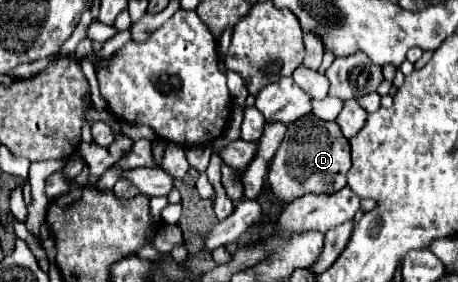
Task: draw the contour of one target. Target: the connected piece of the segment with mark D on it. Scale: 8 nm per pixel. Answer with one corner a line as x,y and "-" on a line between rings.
313,114
303,116
301,120
295,120
293,124
287,126
287,134
271,162
271,170
269,170
269,186
273,196
281,202
281,204
289,204
291,200
295,200
297,196
303,194
333,194
341,188
347,186
347,172
351,168
351,146
349,140
341,134
339,126
335,122
325,122

